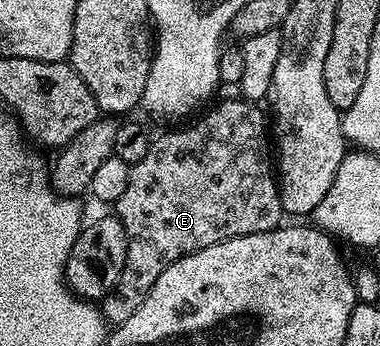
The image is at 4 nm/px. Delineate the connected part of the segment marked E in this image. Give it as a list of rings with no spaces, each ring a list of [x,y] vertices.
[[[242,98],[227,99],[218,104],[218,107],[210,106],[210,111],[198,123],[182,131],[169,131],[158,139],[156,136],[149,144],[147,157],[130,166],[127,189],[115,204],[117,220],[123,229],[127,229],[127,261],[116,287],[100,300],[99,306],[106,324],[122,323],[135,314],[135,309],[147,301],[151,285],[159,281],[159,273],[184,255],[240,235],[274,231],[282,222],[275,159],[271,154],[271,131],[265,128],[266,112],[261,112],[258,104]]]

